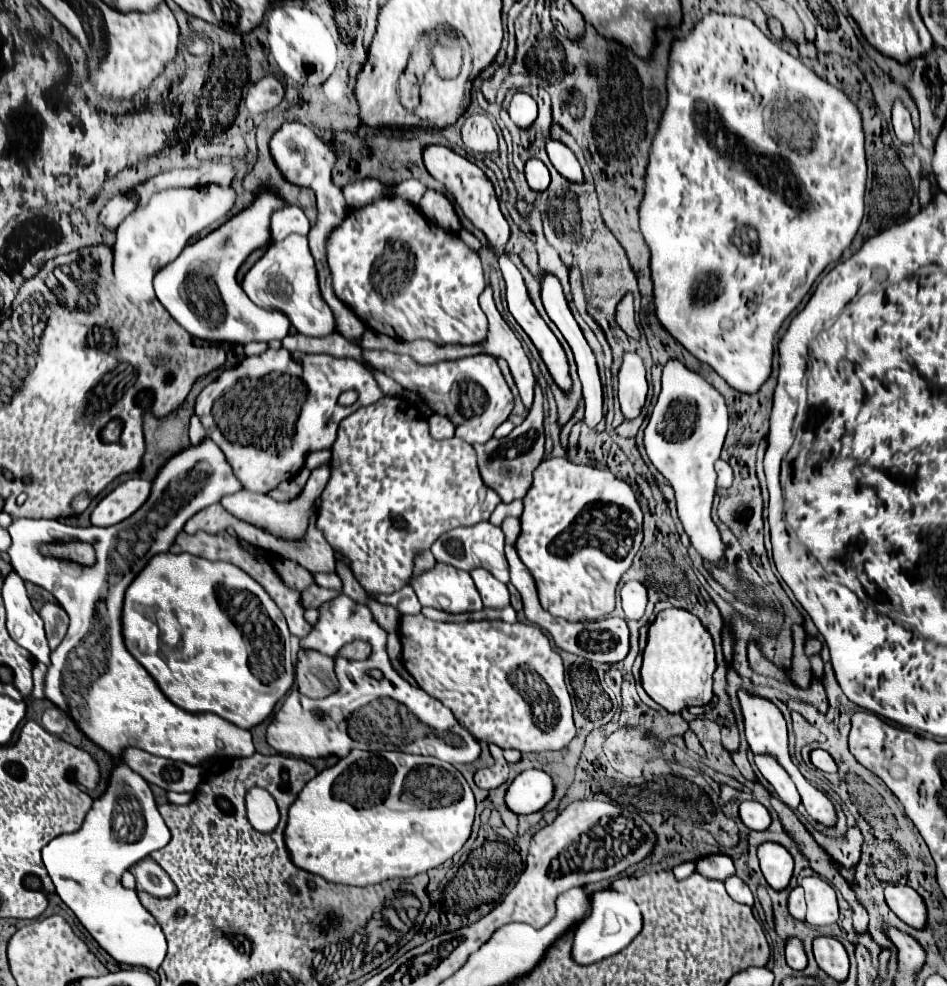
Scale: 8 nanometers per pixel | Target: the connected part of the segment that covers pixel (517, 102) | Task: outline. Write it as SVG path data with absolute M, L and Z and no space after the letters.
M517 92L513 98L511 98L511 104L509 104L509 116L511 120L517 124L517 126L531 126L531 122L537 118L537 106L535 106L535 100L525 94L525 92Z

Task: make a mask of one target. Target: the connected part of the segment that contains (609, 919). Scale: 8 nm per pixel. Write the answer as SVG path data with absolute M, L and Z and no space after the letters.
M611 890L595 892L593 894L593 912L577 928L571 956L575 956L575 962L579 962L579 964L593 964L597 960L603 960L603 958L613 956L619 950L623 950L639 932L641 932L641 914L631 896L611 892Z

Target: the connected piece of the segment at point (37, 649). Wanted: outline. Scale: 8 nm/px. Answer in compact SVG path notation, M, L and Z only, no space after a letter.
M9 574L3 584L3 600L7 608L7 624L9 636L25 650L33 654L33 658L45 666L51 664L49 660L49 646L43 632L43 620L33 610L29 596L25 592L25 584L19 574Z

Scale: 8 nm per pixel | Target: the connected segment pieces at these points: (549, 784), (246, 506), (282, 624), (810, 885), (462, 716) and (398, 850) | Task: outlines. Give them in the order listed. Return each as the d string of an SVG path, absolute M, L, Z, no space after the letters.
M525 770L521 772L507 790L507 806L515 814L531 814L543 810L555 794L553 778L543 770Z
M331 462L315 468L315 470L311 472L305 488L303 488L301 498L297 498L297 500L293 500L293 502L289 502L289 504L275 502L275 500L271 500L267 494L257 494L257 492L241 492L241 494L233 494L233 496L223 496L219 504L221 504L229 514L233 514L233 516L237 516L237 518L241 518L241 520L245 520L245 522L251 522L251 524L255 524L255 526L261 526L261 528L265 528L267 532L277 534L277 536L281 536L281 538L297 540L297 538L301 538L301 536L305 534L305 530L307 530L307 520L309 520L309 516L315 512L313 500L321 496L321 492L325 490L325 484L329 482L329 478L331 478Z
M169 552L151 558L151 562L147 564L147 570L143 570L143 574L139 574L139 578L135 578L135 582L131 584L131 590L127 590L127 598L125 598L125 606L123 606L123 636L125 636L127 650L155 678L161 692L173 704L177 704L179 708L183 708L187 712L217 714L223 720L227 720L243 730L261 724L273 712L273 706L291 690L291 686L295 682L295 668L291 662L291 634L287 630L287 622L285 622L281 610L277 608L273 598L265 592L265 588L259 582L255 582L241 568L237 568L229 562L211 562L211 560L205 560L199 556L191 556L191 554L169 554Z
M819 876L803 878L801 886L805 890L805 900L807 900L805 922L813 926L835 924L839 918L839 908L837 908L837 896L833 886Z
M415 614L415 616L403 616L401 620L401 642L403 642L403 664L407 668L407 672L417 680L417 684L429 694L439 698L447 708L451 708L457 716L457 720L479 740L479 742L487 742L487 744L497 744L503 750L507 748L517 748L521 752L543 752L543 750L563 750L577 734L575 722L573 722L573 704L571 704L571 696L565 684L565 666L563 660L559 656L559 652L553 648L549 636L537 626L537 624L523 624L523 622L515 622L515 624L507 624L501 620L481 620L481 622L465 622L465 624L445 624L445 622L433 622L429 618L425 618L423 614Z
M353 750L335 766L325 768L307 782L295 804L291 804L285 846L291 860L307 872L335 884L369 886L389 878L411 878L441 866L463 848L473 820L475 796L467 780L449 762L433 756Z

